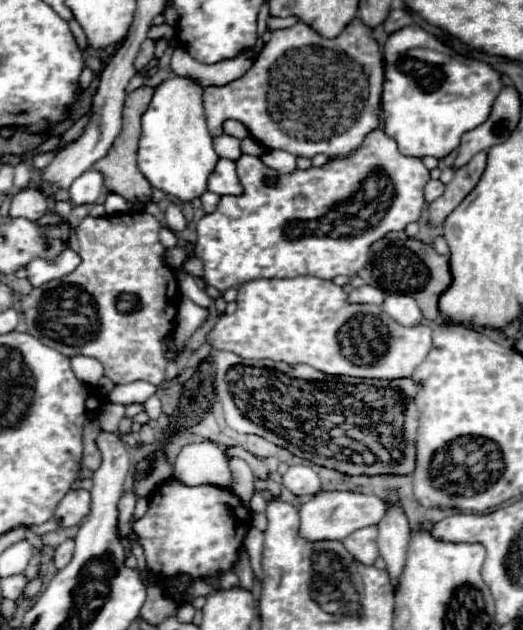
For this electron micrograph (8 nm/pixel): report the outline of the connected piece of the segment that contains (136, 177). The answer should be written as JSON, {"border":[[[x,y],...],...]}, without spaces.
{"border":[[[140,87],[126,97],[122,135],[118,135],[118,139],[114,141],[108,155],[102,157],[100,161],[96,161],[96,165],[94,165],[94,169],[104,175],[104,185],[108,187],[108,191],[122,195],[128,201],[130,209],[134,209],[134,203],[146,203],[146,205],[152,203],[152,185],[136,167],[136,151],[138,151],[138,139],[140,139],[140,117],[152,99],[152,93],[154,93],[152,87]]]}

